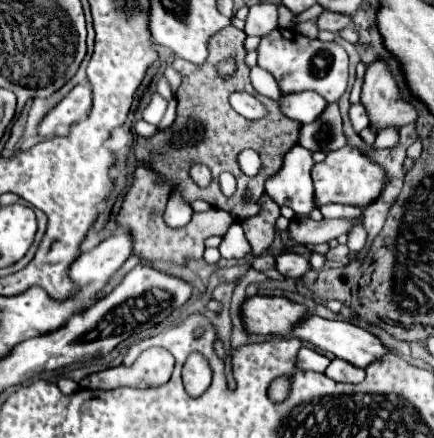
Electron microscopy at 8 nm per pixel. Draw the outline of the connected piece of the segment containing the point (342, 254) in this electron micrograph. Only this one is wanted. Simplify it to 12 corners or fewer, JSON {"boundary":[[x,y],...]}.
{"boundary":[[338,245],[330,249],[326,257],[348,265],[348,247]]}

